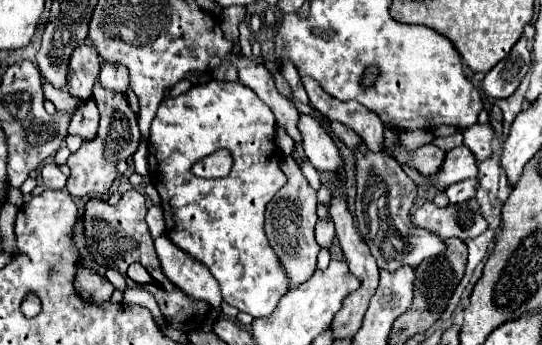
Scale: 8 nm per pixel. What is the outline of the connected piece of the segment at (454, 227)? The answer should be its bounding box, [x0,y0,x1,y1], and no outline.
[412,200,488,238]

